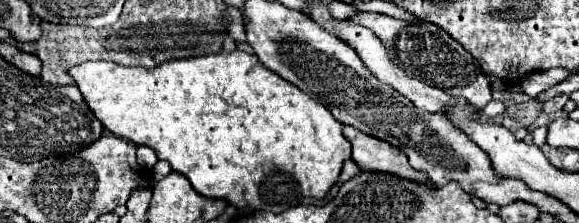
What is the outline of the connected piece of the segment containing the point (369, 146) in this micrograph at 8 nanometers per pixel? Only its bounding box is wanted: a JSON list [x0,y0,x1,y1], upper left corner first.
[343,126,433,186]

